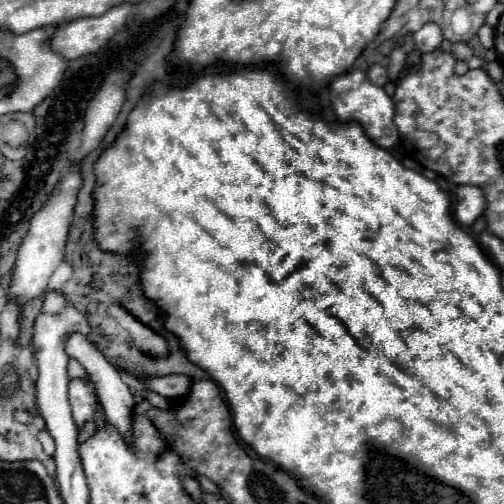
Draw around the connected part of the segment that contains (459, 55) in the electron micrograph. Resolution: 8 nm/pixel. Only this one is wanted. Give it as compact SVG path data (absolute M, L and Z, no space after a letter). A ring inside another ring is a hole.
M454 43L454 45L452 45L452 55L454 55L456 59L468 61L468 59L474 55L474 51L472 51L472 47L470 47L468 43Z

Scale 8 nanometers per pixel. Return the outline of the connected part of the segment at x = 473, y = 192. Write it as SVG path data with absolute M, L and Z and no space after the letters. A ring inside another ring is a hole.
M458 185L456 189L456 207L454 207L454 217L458 223L470 227L484 211L484 193L480 187L474 185Z

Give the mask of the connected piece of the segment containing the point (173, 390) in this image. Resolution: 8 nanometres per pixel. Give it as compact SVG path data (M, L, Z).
M166 375L166 377L146 377L144 387L162 397L182 397L188 393L190 377L186 375Z

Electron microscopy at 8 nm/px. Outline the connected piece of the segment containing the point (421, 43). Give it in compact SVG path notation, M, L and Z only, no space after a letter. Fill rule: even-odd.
M426 23L416 33L412 33L412 39L414 39L414 45L418 51L428 53L428 51L438 49L444 37L442 37L442 31L436 23Z

